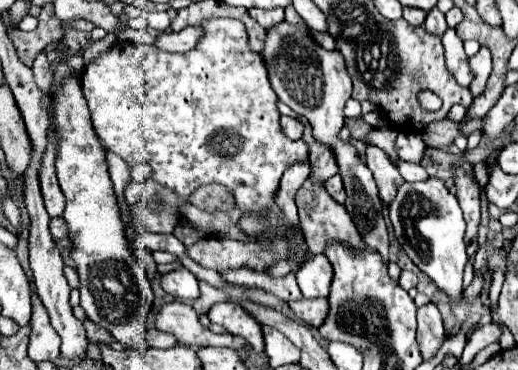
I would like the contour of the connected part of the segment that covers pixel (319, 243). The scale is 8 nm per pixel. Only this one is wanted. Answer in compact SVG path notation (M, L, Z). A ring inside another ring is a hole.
M307 177L307 181L297 191L295 201L297 201L297 209L299 209L301 227L303 227L303 233L305 233L305 239L307 239L307 247L309 247L309 251L313 255L323 253L323 249L325 249L325 245L329 241L343 241L343 243L349 243L349 245L359 247L359 249L369 249L361 241L361 237L359 237L355 225L353 225L347 209L343 205L335 203L335 199L325 191L325 187L319 185L319 181L315 181L313 177Z

